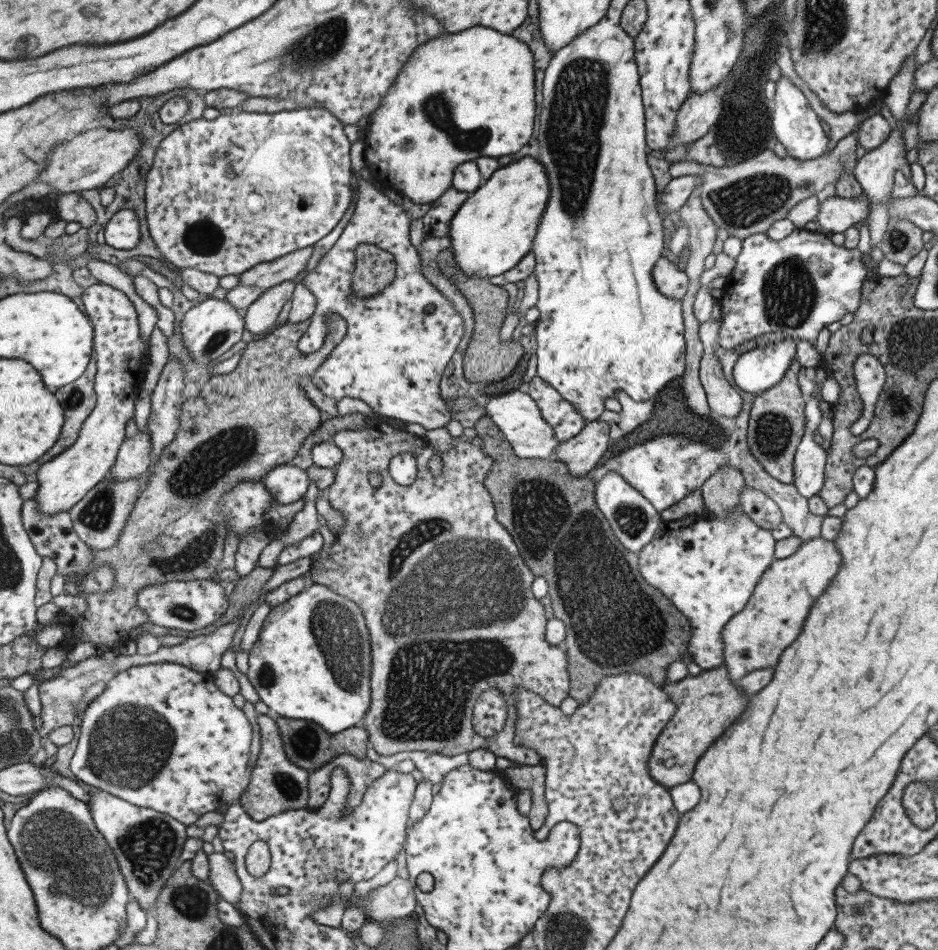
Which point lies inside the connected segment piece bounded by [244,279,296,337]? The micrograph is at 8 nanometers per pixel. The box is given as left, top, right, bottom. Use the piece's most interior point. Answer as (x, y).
(260, 318)

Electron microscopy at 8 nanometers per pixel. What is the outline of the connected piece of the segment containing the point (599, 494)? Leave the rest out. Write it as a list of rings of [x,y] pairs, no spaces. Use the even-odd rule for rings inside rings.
[[[608,471],[595,483],[595,501],[602,514],[608,519],[620,544],[633,553],[638,554],[654,538],[664,521],[652,503],[616,471]]]

